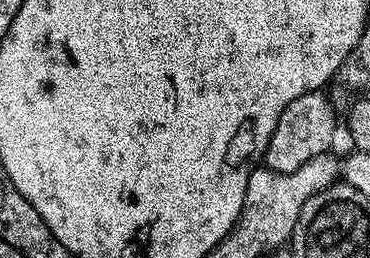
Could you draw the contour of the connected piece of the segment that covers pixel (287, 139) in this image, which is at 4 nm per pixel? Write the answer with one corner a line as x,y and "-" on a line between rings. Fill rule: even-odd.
323,91
302,94
302,98
294,98
294,102
282,110
278,126
274,126
274,134
270,134
270,142
264,151
263,163
267,168
275,172
293,172
331,149
328,147
336,136
336,116
324,95

